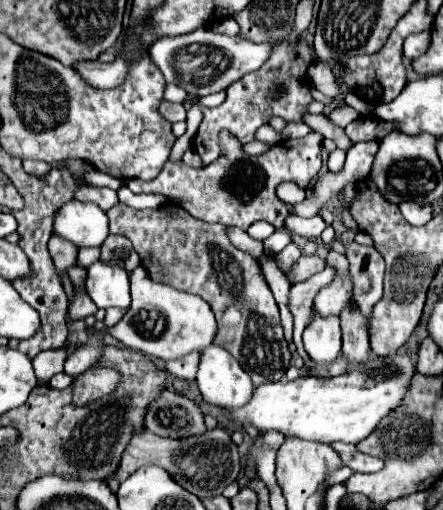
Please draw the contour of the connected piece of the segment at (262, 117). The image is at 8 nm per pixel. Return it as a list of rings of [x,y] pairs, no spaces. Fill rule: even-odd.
[[[303,41],[295,45],[283,43],[281,47],[275,47],[273,55],[263,63],[261,69],[235,81],[227,89],[227,99],[219,107],[213,107],[213,109],[201,107],[203,121],[193,139],[193,149],[199,153],[203,167],[217,159],[217,133],[221,129],[229,129],[245,145],[255,141],[255,131],[261,125],[269,123],[275,111],[299,111],[299,119],[301,119],[301,115],[305,113],[305,107],[313,101],[307,89],[309,87],[307,67],[311,65],[311,61],[313,61],[311,51]]]

